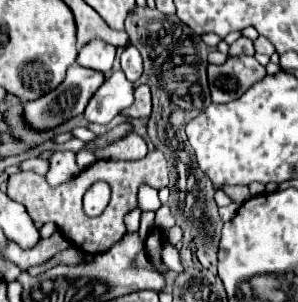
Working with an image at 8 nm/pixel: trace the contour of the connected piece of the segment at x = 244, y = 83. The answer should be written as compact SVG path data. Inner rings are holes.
M228 57L222 65L208 65L208 83L214 103L226 103L232 99L238 99L244 95L256 81L260 81L266 75L266 69L254 59L254 57Z

